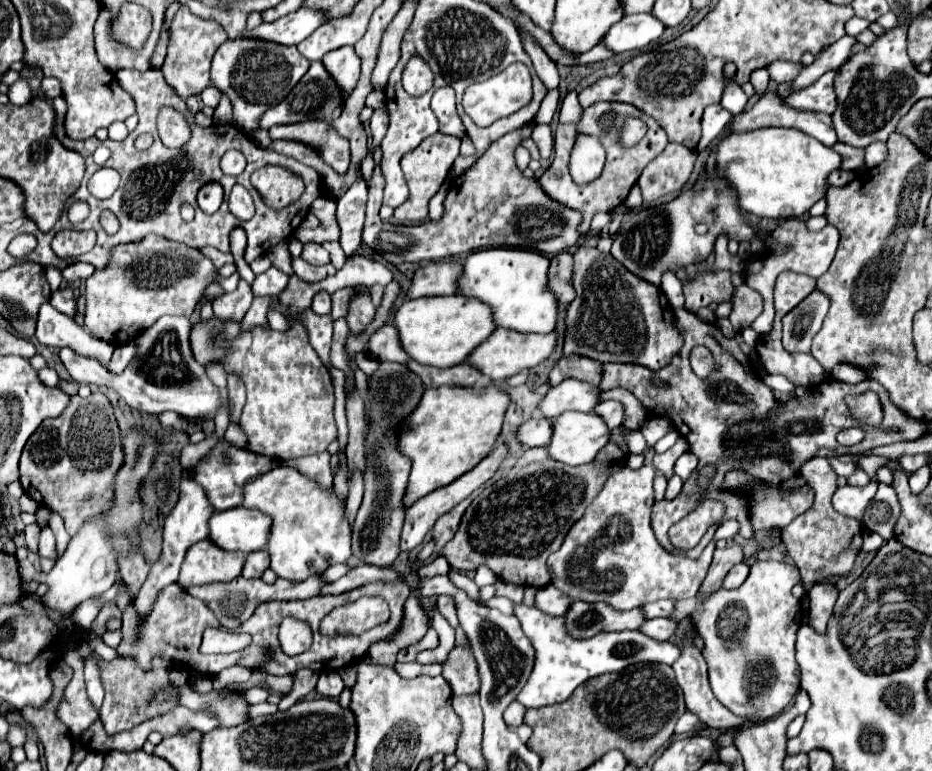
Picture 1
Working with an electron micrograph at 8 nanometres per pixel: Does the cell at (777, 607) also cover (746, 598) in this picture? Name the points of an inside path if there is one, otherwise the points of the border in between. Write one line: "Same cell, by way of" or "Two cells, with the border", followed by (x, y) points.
Same cell, by way of (777, 609)

